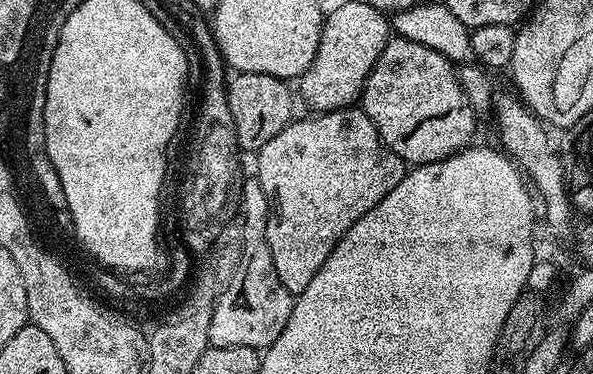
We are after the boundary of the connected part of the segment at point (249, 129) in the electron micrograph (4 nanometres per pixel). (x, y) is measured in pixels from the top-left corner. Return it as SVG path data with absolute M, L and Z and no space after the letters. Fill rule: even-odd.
M240 70L229 75L226 82L226 102L231 110L232 120L235 121L239 147L243 151L257 152L264 144L268 144L268 140L272 140L272 136L276 136L276 132L284 129L295 117L294 98L296 102L296 94L295 91L294 94L290 91L290 86L289 81L276 76L261 74L260 72L244 72Z

